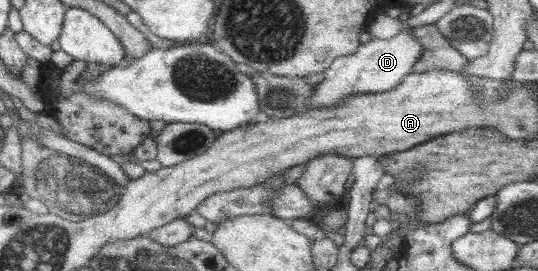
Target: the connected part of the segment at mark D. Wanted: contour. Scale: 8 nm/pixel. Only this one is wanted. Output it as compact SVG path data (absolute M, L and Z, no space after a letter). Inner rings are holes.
M409 27L404 28L393 38L373 38L369 42L359 44L353 54L337 57L330 67L323 71L324 80L315 86L305 109L333 106L352 94L369 94L393 89L406 74L412 72L422 52L421 43L413 36L413 29Z

